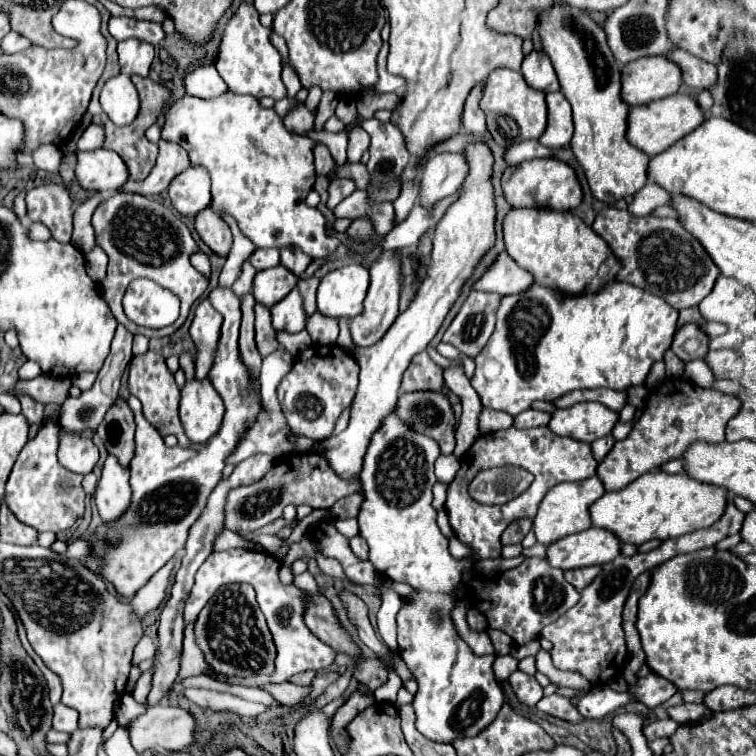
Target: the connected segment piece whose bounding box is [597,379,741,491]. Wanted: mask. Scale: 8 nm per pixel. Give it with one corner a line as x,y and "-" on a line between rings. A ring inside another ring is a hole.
665,379
665,383
649,393
643,415
633,423
631,433
623,441
617,441
599,463
597,475
607,491
617,491
643,473
655,471
661,463
679,459
685,447
693,441
703,439
709,443
721,443
725,441
725,425
733,415
737,415
739,407
741,401
735,395
703,389
683,379

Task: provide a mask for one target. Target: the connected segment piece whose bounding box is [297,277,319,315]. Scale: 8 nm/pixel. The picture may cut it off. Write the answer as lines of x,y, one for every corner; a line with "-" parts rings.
311,277
311,279
305,279
305,281
299,281
297,283
303,299
305,299
305,311
307,315
313,313
315,309
315,293
317,293
317,287
319,287
319,279
317,277

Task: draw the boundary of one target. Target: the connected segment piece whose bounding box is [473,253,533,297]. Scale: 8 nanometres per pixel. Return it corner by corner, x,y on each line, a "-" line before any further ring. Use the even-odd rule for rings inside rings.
501,253
499,259
489,267
489,271
473,285
473,289
499,293
501,297
505,297
523,293
531,285
533,285
533,275
521,269
507,253

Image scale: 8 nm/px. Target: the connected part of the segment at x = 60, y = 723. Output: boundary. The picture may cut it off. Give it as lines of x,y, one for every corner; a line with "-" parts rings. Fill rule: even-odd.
57,703
53,707
53,729
63,731
63,733
75,733
77,731
77,711
71,707
65,707
63,703

